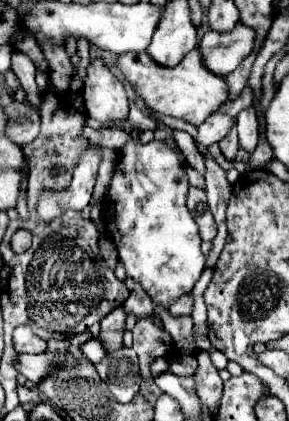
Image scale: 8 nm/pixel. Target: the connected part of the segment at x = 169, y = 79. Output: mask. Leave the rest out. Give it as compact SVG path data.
M194 48L176 68L160 68L156 66L146 52L128 52L118 56L118 68L136 88L138 96L144 100L148 108L160 114L168 114L200 126L208 116L212 116L226 100L228 100L228 84L226 78L216 76L204 66L200 48Z

